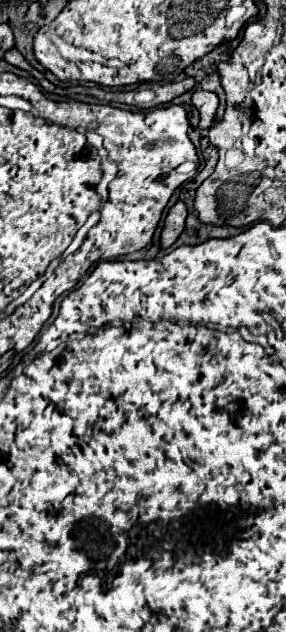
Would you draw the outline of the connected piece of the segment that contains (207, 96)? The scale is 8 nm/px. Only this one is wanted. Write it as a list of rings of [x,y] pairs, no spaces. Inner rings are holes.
[[[197,89],[193,93],[193,105],[199,109],[201,113],[201,121],[199,121],[199,129],[211,129],[217,117],[217,109],[219,109],[219,97],[211,91],[203,91]]]

